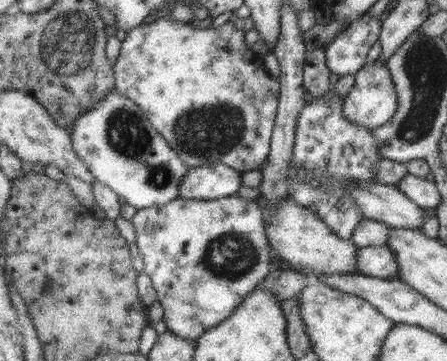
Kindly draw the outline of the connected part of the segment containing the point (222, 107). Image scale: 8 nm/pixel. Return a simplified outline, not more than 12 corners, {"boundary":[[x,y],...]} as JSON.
{"boundary":[[171,17],[112,65],[190,168],[268,160],[280,82],[245,29]]}

